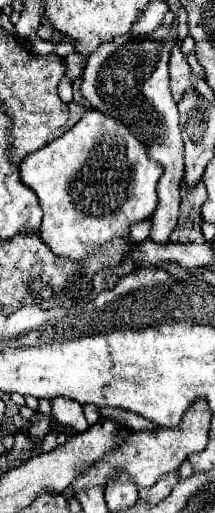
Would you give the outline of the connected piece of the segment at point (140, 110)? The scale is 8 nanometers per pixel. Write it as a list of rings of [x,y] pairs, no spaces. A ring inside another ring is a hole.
[[[158,27],[156,31],[148,33],[148,35],[140,35],[140,37],[132,37],[132,35],[122,35],[116,37],[108,43],[102,43],[88,59],[86,59],[86,67],[84,67],[84,75],[82,75],[82,95],[84,99],[90,101],[90,105],[94,109],[98,109],[100,113],[122,121],[130,133],[142,141],[148,149],[148,157],[156,163],[162,165],[164,173],[158,181],[158,207],[152,215],[152,233],[150,239],[154,243],[168,243],[172,229],[176,227],[176,219],[178,219],[178,203],[180,203],[180,179],[184,177],[184,159],[182,159],[182,139],[180,139],[180,127],[178,127],[178,107],[176,101],[170,95],[170,85],[168,85],[168,57],[172,51],[172,45],[176,43],[176,27]]]

